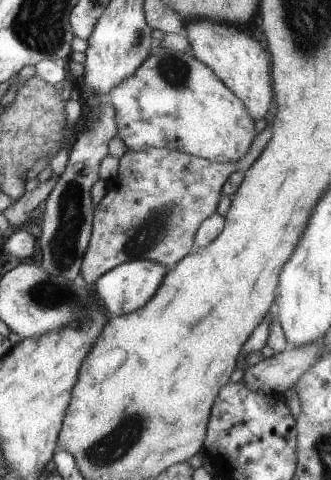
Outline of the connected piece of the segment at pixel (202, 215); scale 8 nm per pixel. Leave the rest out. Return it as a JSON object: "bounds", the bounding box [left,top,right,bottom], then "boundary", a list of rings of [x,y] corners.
{"bounds":[79,122,271,286],"boundary":[[[269,122],[254,137],[248,152],[242,158],[225,163],[209,161],[162,147],[150,147],[141,151],[126,149],[119,158],[116,177],[109,182],[105,195],[94,206],[91,235],[81,258],[79,274],[82,282],[91,286],[99,276],[111,268],[134,259],[151,260],[170,270],[192,250],[194,233],[200,222],[215,211],[222,185],[226,182],[228,175],[236,169],[247,169],[267,145],[271,134]]]}

